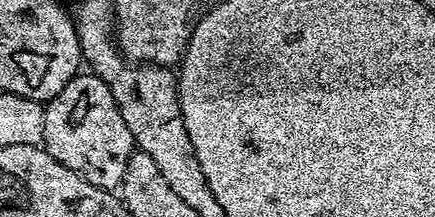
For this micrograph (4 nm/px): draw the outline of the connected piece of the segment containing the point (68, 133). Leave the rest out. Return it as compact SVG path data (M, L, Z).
M79 72L44 107L44 149L64 168L72 168L72 172L88 180L88 184L117 191L136 147L108 84L93 72Z

